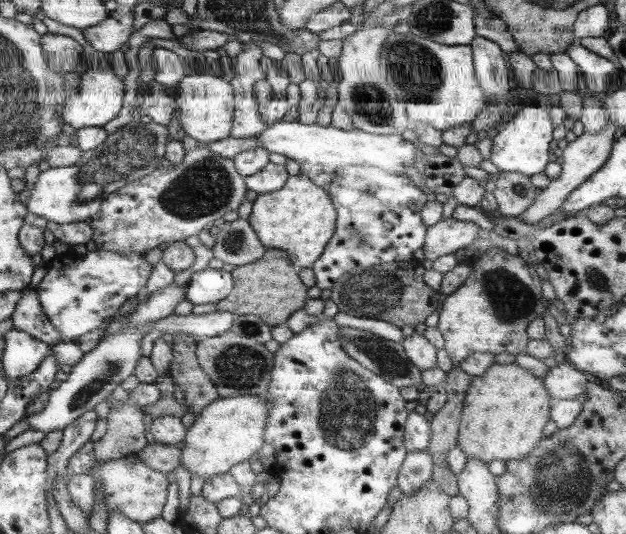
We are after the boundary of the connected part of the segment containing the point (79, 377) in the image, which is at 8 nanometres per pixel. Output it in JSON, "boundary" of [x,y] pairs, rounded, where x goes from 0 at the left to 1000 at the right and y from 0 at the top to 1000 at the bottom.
{"boundary":[[[283,530],[273,536],[241,549],[230,567],[222,567],[219,579],[209,588],[200,592],[204,599],[198,618],[190,625],[179,625],[155,646],[152,655],[141,659],[112,695],[110,708],[94,717],[81,730],[80,751],[75,764],[62,775],[43,779],[50,805],[64,805],[70,811],[80,811],[86,805],[102,807],[107,798],[117,794],[123,783],[137,772],[149,770],[155,757],[171,749],[177,734],[206,704],[212,704],[219,678],[225,674],[225,633],[240,622],[243,607],[275,590],[280,573],[297,558],[299,532],[286,537]]]}

